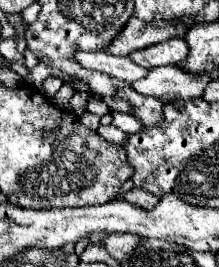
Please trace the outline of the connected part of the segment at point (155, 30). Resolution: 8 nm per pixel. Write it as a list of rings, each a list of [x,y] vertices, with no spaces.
[[[132,16],[128,24],[122,28],[122,32],[112,40],[112,44],[108,44],[106,52],[116,56],[128,56],[134,50],[148,48],[162,40],[182,38],[188,28],[190,28],[188,20],[176,20],[176,24],[168,24],[168,22],[142,24],[136,16]]]

